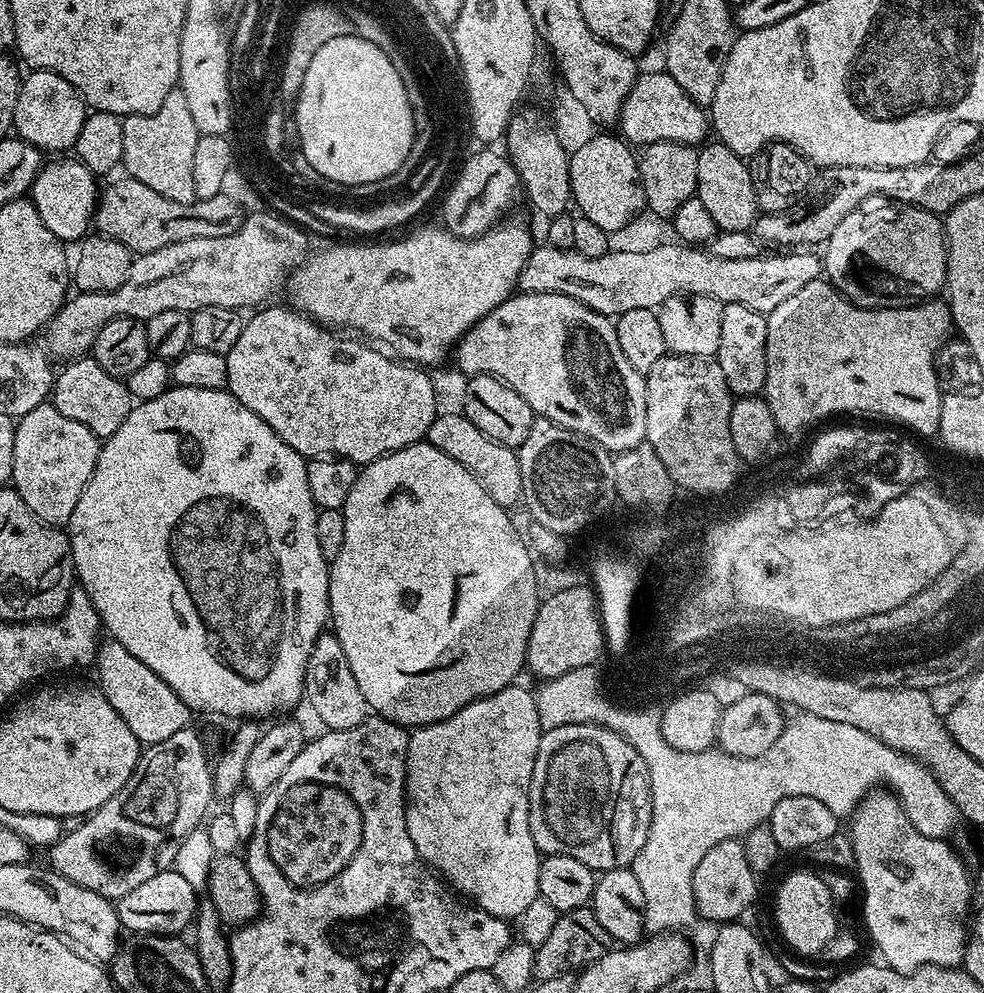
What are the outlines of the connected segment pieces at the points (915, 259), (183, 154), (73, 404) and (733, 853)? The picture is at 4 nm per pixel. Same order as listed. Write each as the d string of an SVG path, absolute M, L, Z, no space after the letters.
M908 204L857 210L846 214L822 248L822 272L840 295L859 308L894 308L904 302L932 298L948 279L948 241L944 238L944 220L935 212L912 208Z
M173 90L170 94L166 94L166 102L162 102L162 106L154 110L154 114L125 116L123 121L123 171L128 171L125 173L131 179L150 186L150 190L158 190L162 198L191 204L196 199L193 173L194 145L198 143L201 134L198 126L194 126L186 94Z
M85 354L75 360L67 361L59 369L55 377L50 393L51 403L57 410L66 414L66 418L74 418L74 422L82 422L86 430L90 430L96 436L107 438L126 422L126 418L132 413L134 397L128 389L127 383L119 376L106 374L102 366L93 360L91 355Z
M739 839L718 842L718 846L710 846L698 862L692 879L694 902L699 919L716 920L715 922L736 922L740 916L756 900L757 873L750 870L750 862L746 862L746 850Z

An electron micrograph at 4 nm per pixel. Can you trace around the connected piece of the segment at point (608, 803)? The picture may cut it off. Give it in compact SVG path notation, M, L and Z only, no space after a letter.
M601 724L558 726L541 735L528 791L530 834L540 853L578 858L578 862L597 874L631 865L644 845L642 834L638 834L640 840L618 846L616 836L608 832L614 790L618 790L628 760L630 742Z

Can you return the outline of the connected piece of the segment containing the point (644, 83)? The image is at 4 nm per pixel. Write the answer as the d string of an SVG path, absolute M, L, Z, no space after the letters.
M659 71L648 72L645 76L644 73L637 75L620 111L619 135L632 146L647 146L654 142L699 145L705 139L703 136L710 132L709 113L701 105L695 104L684 93L682 86L668 76L667 71Z

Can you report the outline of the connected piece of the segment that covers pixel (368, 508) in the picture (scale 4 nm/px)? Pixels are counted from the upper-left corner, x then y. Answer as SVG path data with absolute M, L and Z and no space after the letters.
M427 442L394 450L382 458L370 461L357 471L356 481L354 486L350 486L350 494L346 494L342 511L346 522L346 542L342 542L338 558L331 561L328 574L330 631L336 635L338 642L342 642L342 650L346 653L346 662L350 662L354 682L358 682L362 698L366 698L369 709L375 715L415 730L426 724L442 722L458 714L458 710L467 704L493 696L495 692L517 683L516 675L520 671L523 673L526 668L530 634L536 612L542 603L535 584L534 556L521 530L519 532L512 525L508 517L511 516L509 509L498 506L498 502L494 502L494 498L482 490L482 482L478 482L478 478L474 478L474 474L470 474L462 462L454 462L450 454L442 454L442 450Z

